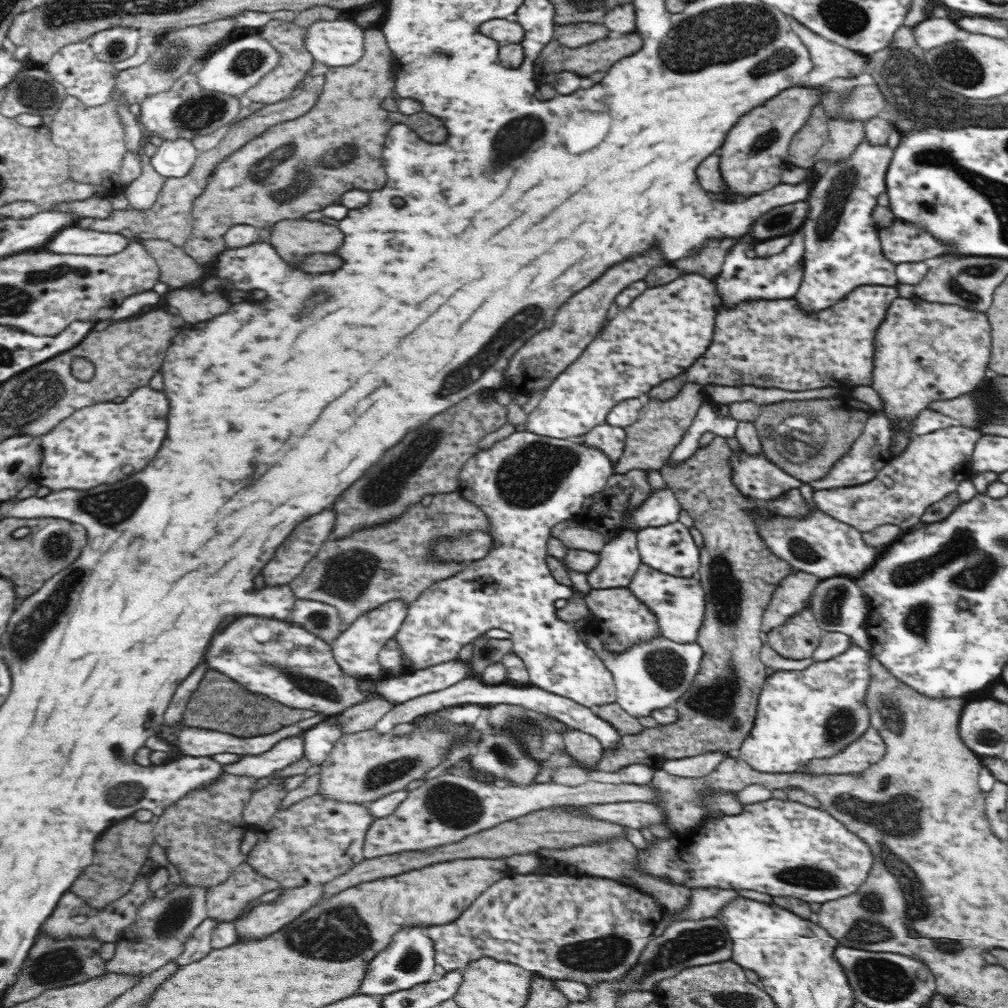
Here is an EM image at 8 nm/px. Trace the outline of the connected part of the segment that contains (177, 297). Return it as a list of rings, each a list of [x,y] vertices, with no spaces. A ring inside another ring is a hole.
[[[198,288],[174,289],[174,292],[166,294],[168,304],[178,308],[181,318],[187,323],[208,321],[214,316],[228,312],[230,301],[224,300],[220,292],[214,294],[202,294]]]

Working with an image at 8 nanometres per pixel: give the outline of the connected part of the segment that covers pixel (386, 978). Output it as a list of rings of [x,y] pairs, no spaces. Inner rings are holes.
[[[413,925],[404,926],[404,929],[396,933],[387,948],[380,951],[367,964],[359,992],[370,996],[389,995],[430,981],[434,974],[434,966],[436,966],[435,950],[425,930],[424,926]]]

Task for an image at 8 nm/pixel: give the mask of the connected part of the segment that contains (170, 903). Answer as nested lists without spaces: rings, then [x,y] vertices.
[[[181,882],[166,891],[160,889],[149,895],[136,912],[132,924],[121,932],[114,957],[105,961],[105,972],[124,975],[151,975],[161,966],[175,961],[183,951],[191,932],[209,917],[207,911],[208,887]]]

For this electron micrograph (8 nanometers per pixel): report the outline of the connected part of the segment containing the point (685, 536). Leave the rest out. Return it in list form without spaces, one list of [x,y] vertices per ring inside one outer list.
[[[673,522],[666,526],[648,527],[637,533],[637,550],[641,555],[641,563],[651,566],[663,574],[674,577],[691,578],[700,570],[700,550],[684,523]]]

